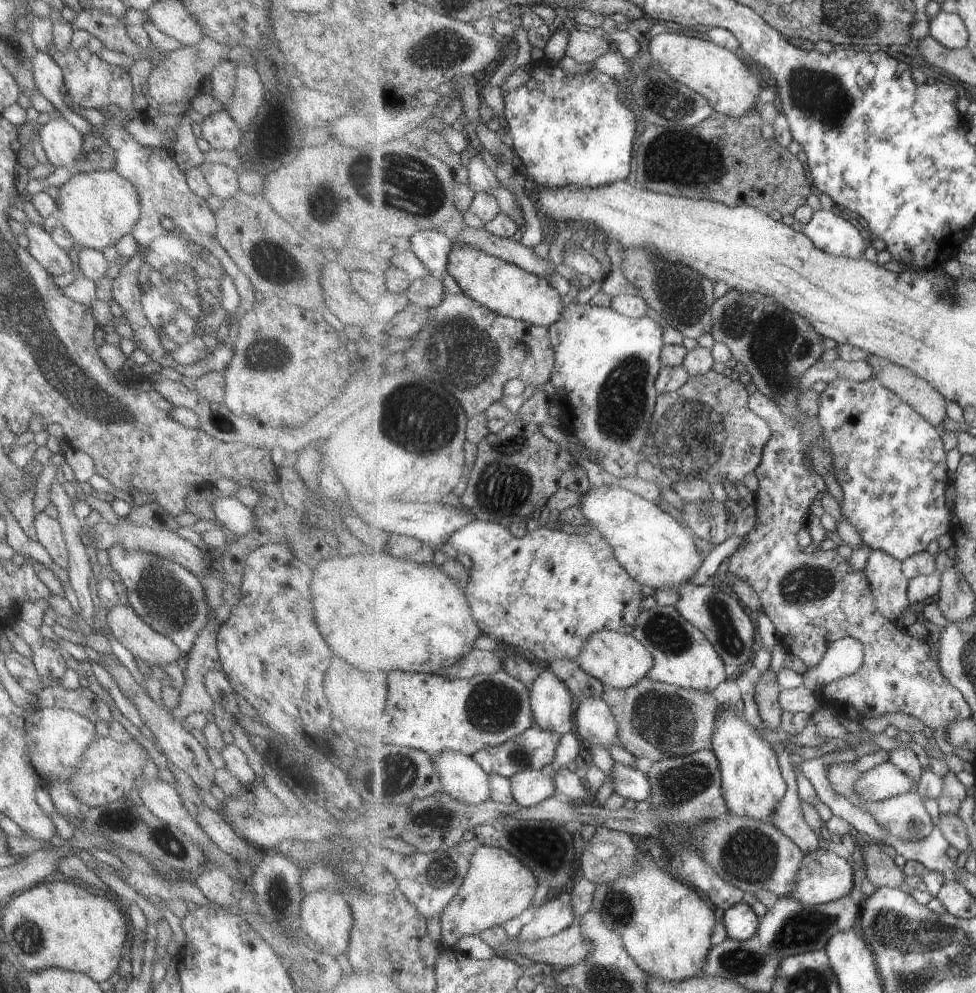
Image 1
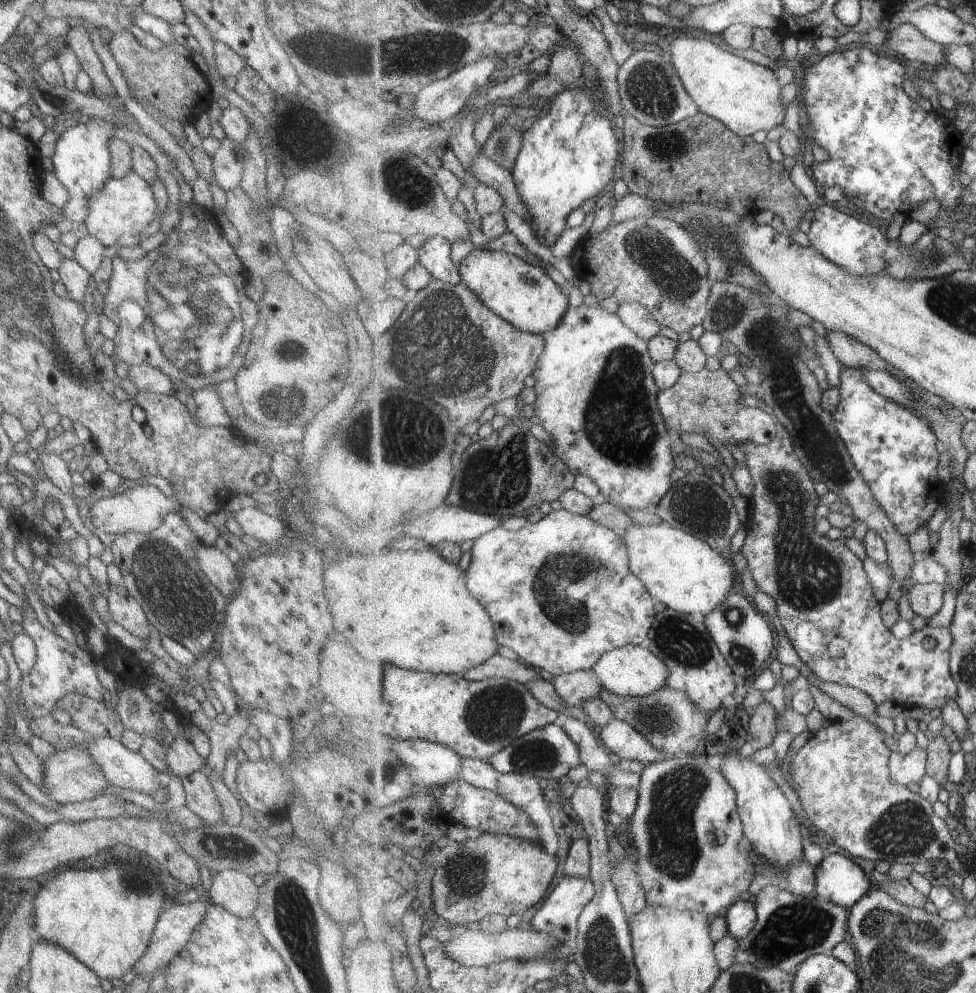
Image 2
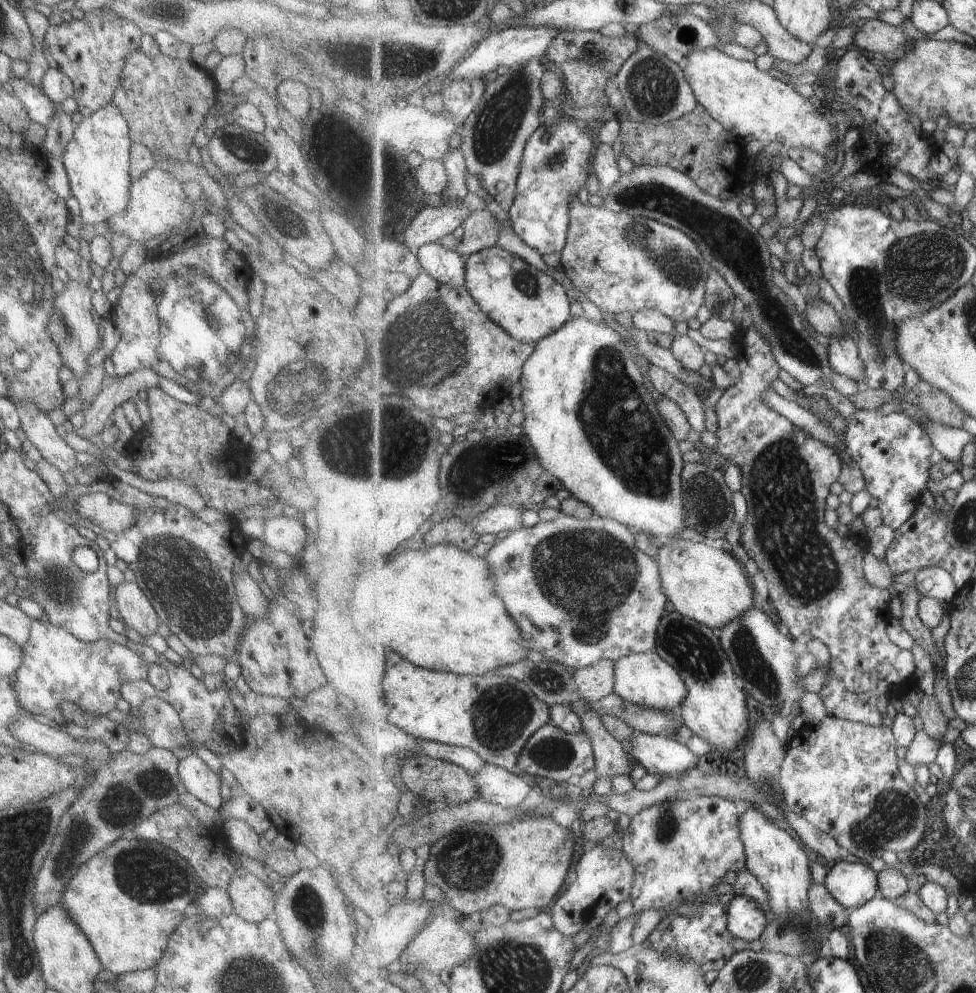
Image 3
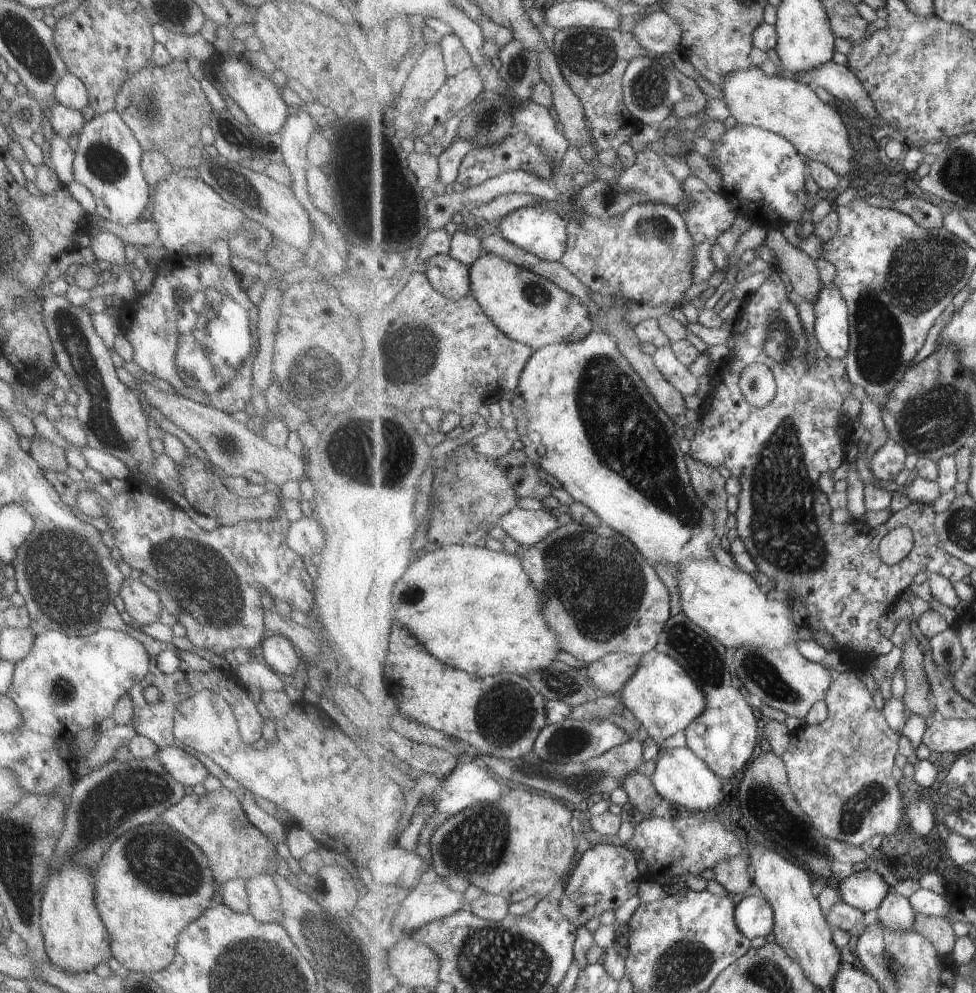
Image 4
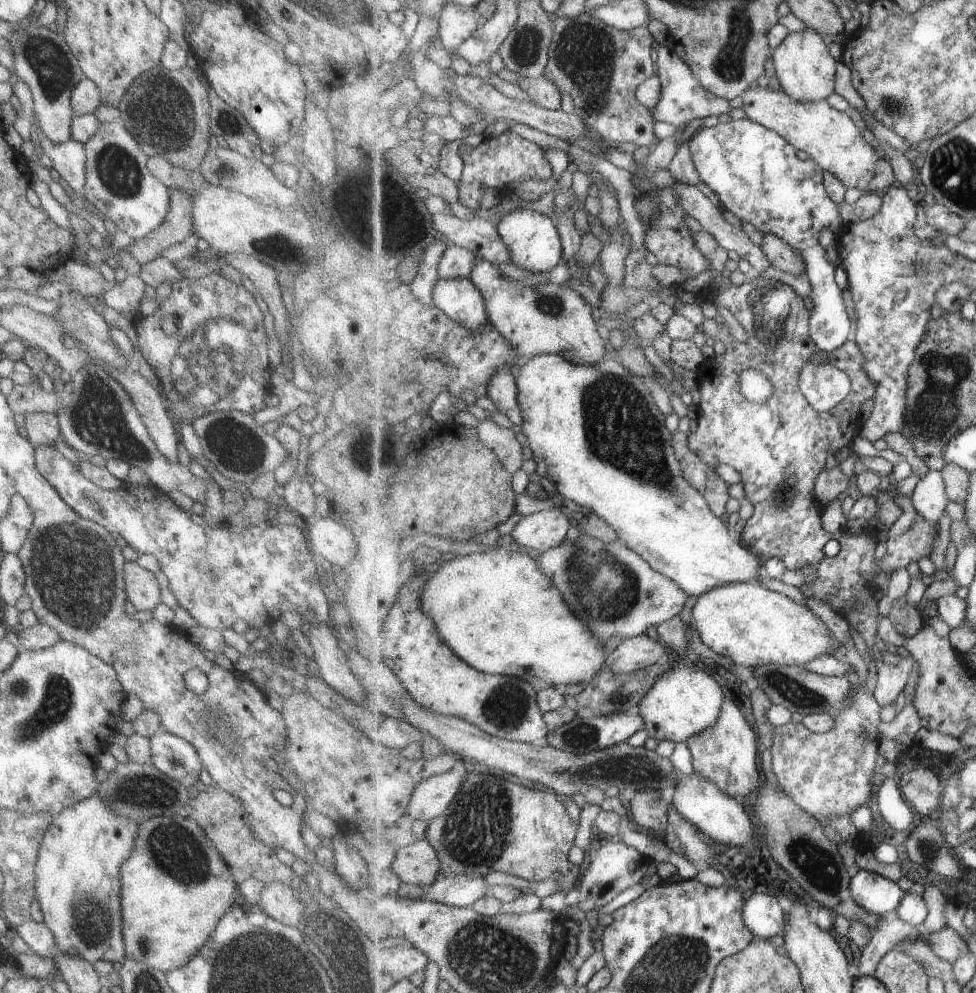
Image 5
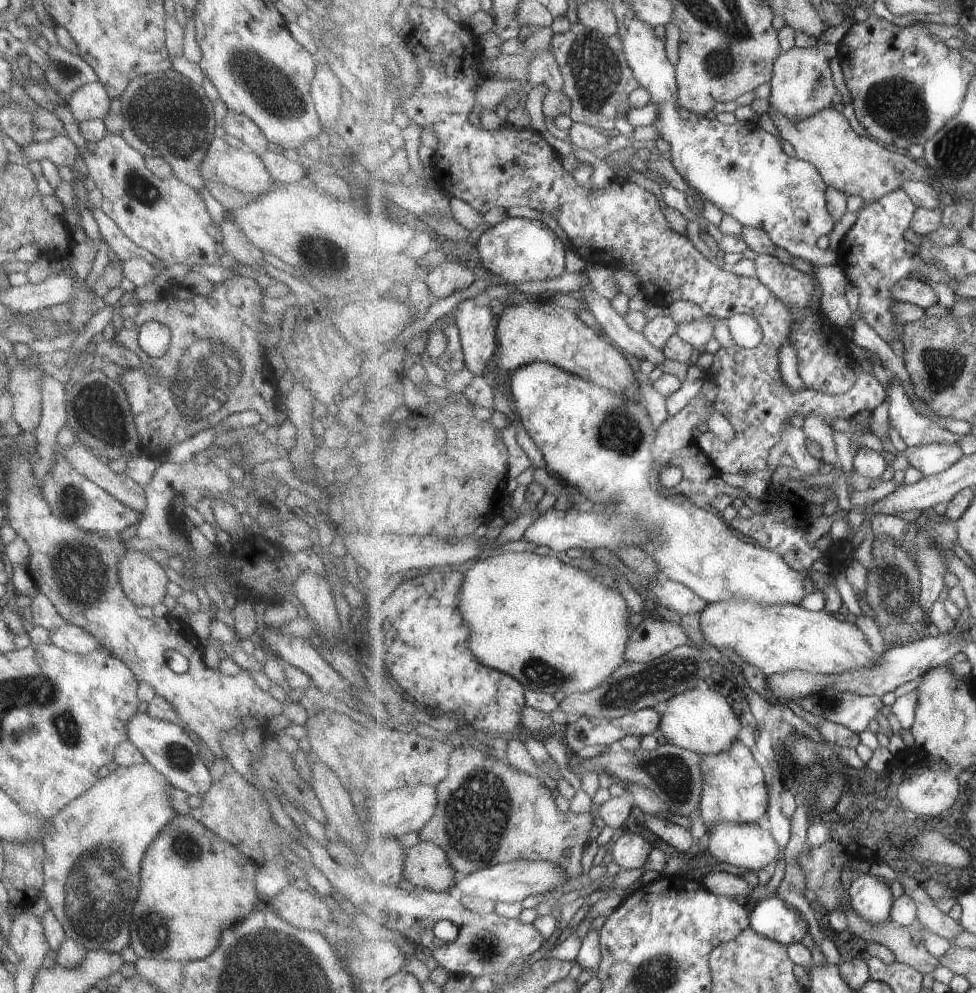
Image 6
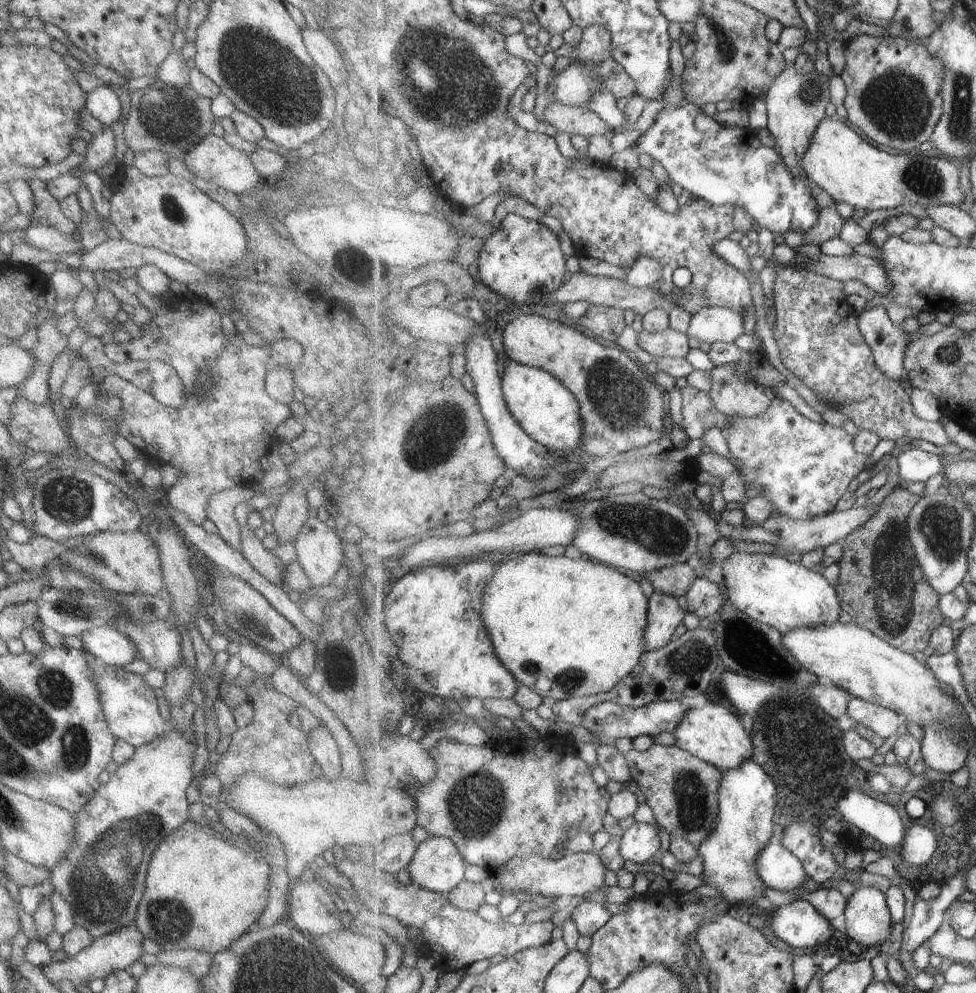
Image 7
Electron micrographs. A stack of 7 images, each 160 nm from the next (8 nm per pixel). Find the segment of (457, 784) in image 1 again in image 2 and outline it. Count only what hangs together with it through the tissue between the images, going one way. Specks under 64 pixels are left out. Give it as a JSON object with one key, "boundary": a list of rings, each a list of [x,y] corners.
{"boundary":[[[393,740],[392,752],[409,771],[420,790],[446,785],[460,776],[462,758],[452,748],[445,745],[420,740]]]}

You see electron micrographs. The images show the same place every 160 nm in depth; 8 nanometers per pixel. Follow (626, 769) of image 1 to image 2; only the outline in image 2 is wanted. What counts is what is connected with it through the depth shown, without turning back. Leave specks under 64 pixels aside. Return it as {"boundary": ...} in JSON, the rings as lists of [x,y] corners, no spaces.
{"boundary":[[[562,717],[558,724],[579,746],[585,766],[590,771],[599,770],[605,776],[605,790],[615,787],[639,788],[642,774],[620,770],[617,759],[605,748],[598,737],[597,728],[591,728],[585,721],[573,717]]]}

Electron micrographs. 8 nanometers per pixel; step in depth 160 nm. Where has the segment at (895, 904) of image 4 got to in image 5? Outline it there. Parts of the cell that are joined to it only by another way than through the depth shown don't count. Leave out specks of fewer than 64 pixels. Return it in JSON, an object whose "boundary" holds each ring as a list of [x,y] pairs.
{"boundary":[[[897,912],[883,918],[884,921],[873,929],[873,938],[863,950],[863,955],[856,966],[861,977],[874,976],[880,960],[899,943],[913,942],[919,938],[918,926],[909,924]]]}

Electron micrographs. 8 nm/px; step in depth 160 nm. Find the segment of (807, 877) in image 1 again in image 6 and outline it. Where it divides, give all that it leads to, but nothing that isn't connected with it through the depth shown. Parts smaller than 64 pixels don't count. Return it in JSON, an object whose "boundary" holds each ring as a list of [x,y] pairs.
{"boundary":[[[869,873],[858,876],[852,881],[849,894],[853,910],[871,925],[891,920],[896,898],[893,898],[893,892],[884,878]]]}

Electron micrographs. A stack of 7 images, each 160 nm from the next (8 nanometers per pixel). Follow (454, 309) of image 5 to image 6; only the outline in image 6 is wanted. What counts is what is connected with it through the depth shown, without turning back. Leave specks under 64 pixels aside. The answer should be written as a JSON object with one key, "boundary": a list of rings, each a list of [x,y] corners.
{"boundary":[[[468,299],[460,304],[459,309],[455,313],[455,322],[459,328],[459,336],[461,345],[464,350],[464,359],[466,367],[475,376],[485,377],[484,371],[495,354],[498,342],[498,325],[495,324],[495,316],[498,317],[498,309],[489,308],[489,305],[482,307],[481,304],[477,305],[476,302]]]}

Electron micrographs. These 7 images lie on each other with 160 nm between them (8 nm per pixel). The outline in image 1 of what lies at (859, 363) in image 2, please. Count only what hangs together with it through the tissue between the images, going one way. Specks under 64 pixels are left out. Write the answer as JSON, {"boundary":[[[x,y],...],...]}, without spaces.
{"boundary":[[[870,354],[867,361],[883,386],[896,392],[909,406],[928,418],[933,426],[941,426],[945,422],[947,400],[927,380],[909,368],[877,355]]]}

